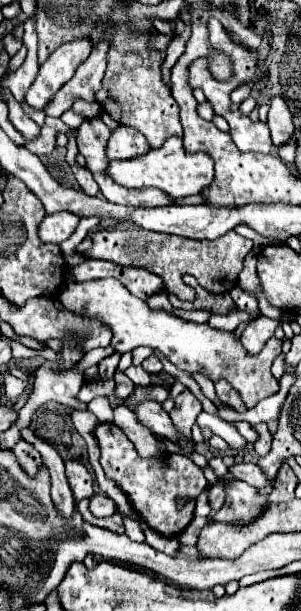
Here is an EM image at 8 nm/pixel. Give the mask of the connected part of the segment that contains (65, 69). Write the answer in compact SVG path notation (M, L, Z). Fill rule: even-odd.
M88 36L72 40L56 48L50 58L40 66L40 72L26 94L26 104L34 110L44 110L60 86L64 86L74 70L90 56L92 42Z

